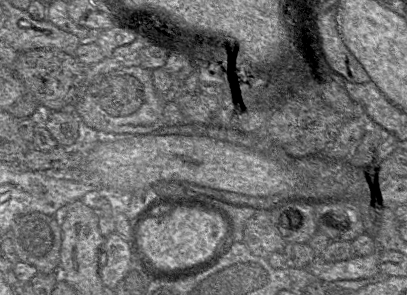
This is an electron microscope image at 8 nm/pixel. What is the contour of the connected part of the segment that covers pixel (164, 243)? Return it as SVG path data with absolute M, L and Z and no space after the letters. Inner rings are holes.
M180 207L161 218L147 219L140 227L139 244L158 272L185 271L206 260L222 238L225 224L220 215L199 208Z

